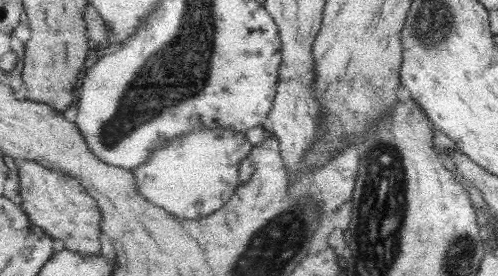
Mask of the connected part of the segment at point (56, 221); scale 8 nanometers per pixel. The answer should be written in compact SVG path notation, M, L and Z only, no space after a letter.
M36 161L18 162L20 191L23 196L21 208L29 215L32 223L49 236L61 240L67 249L80 252L85 256L101 254L99 234L101 230L101 213L97 202L93 200L88 189L80 180L65 175L55 169L47 169Z

